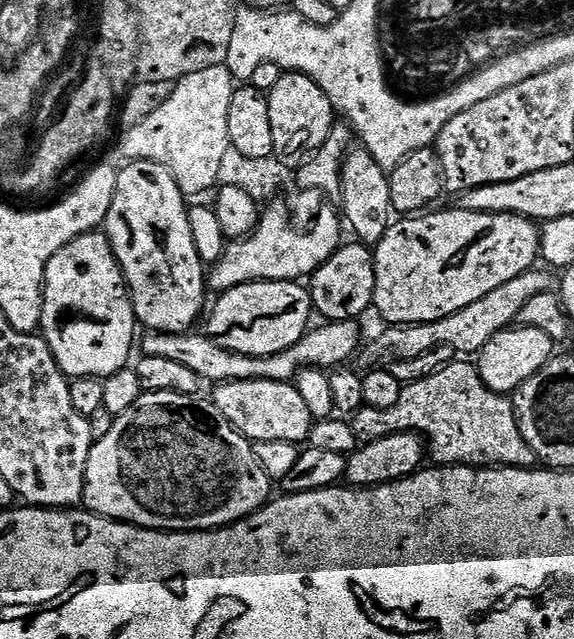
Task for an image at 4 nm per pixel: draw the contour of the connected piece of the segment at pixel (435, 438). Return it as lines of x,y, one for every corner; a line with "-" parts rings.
457,359
450,362
445,369
430,375
426,379
409,381
404,385
398,403
386,411
378,411
365,405
357,413
351,414
350,424
357,442
377,441
391,433
419,433
430,442
430,457
437,466
471,465
473,467
511,467
513,469
530,469
537,464
535,451
522,439
518,427
516,409
505,394
490,391
482,383
482,375
475,364
468,359

